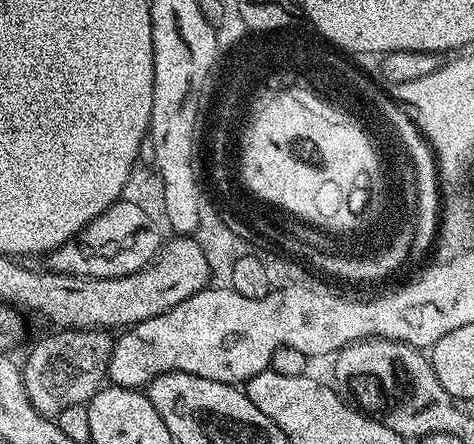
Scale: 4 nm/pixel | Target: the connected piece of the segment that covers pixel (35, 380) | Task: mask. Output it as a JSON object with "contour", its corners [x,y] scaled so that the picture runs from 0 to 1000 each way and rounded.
{"contour":[[[127,739],[103,750],[68,782],[44,833],[70,917],[91,937],[116,944],[152,912],[188,908],[215,874],[243,764],[219,739]]]}

